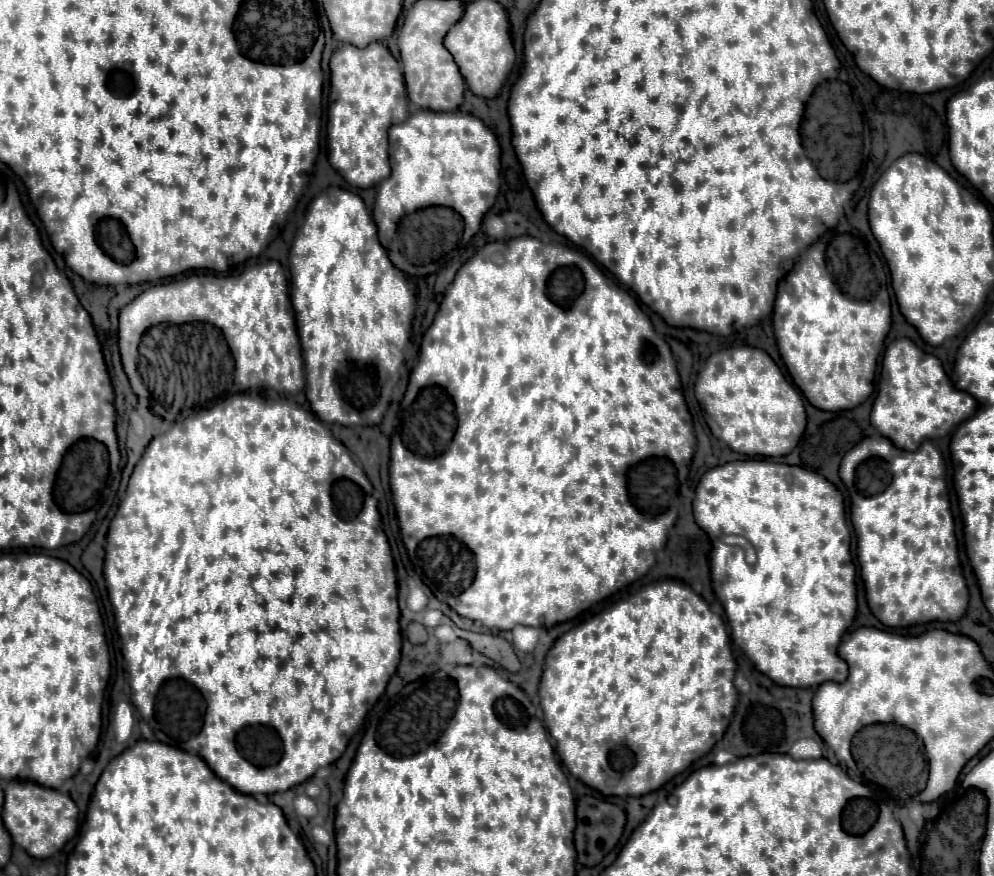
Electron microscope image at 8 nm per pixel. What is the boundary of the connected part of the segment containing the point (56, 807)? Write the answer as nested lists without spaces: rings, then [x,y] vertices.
[[[22,779],[8,781],[4,793],[6,793],[4,815],[2,815],[4,825],[12,833],[14,843],[24,847],[32,857],[38,859],[52,857],[58,849],[64,847],[68,839],[74,837],[78,827],[78,807],[70,795]]]

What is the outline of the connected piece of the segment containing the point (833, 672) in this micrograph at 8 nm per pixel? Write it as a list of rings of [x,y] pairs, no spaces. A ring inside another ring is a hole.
[[[749,458],[740,461],[732,461],[726,465],[714,467],[704,473],[696,487],[696,497],[693,501],[693,513],[696,523],[706,529],[710,541],[712,541],[712,553],[710,553],[710,569],[712,569],[712,587],[716,597],[724,603],[726,617],[732,629],[734,643],[748,655],[748,659],[766,673],[772,681],[788,687],[814,687],[824,681],[844,681],[848,677],[848,665],[844,659],[838,657],[838,643],[842,635],[851,626],[856,615],[856,567],[852,563],[850,555],[850,529],[846,533],[846,515],[844,515],[844,497],[832,485],[828,479],[824,479],[820,473],[814,473],[804,467],[786,465],[770,459]],[[736,537],[744,537],[754,549],[756,549],[756,561],[746,561],[746,549],[736,543]]]

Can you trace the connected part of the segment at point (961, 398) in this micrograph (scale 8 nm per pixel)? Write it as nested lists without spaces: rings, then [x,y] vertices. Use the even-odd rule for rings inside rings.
[[[896,339],[884,353],[878,397],[872,407],[872,425],[900,449],[914,451],[924,439],[938,439],[978,411],[976,399],[956,391],[938,357],[922,351],[912,339]]]

